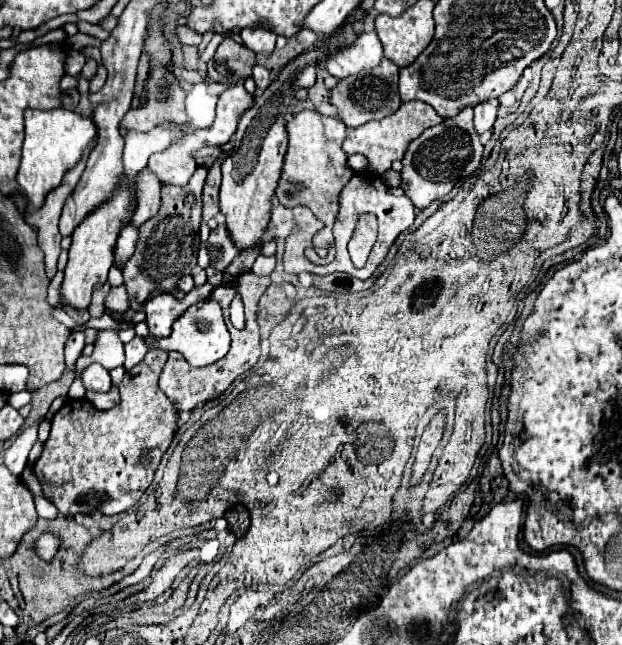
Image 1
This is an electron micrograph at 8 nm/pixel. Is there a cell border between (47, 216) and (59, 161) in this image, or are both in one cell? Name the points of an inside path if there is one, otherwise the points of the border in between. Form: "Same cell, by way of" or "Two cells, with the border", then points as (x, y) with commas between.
Two cells, with the border (29, 205), (33, 206), (33, 208), (42, 208), (49, 192), (62, 184), (65, 174), (79, 163), (82, 155), (85, 154), (85, 150), (89, 149)

